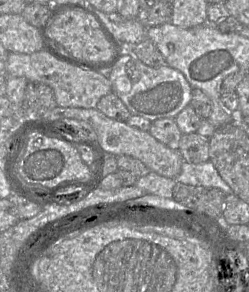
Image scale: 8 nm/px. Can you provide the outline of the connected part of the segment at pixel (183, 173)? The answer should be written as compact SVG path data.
M210 160L203 163L183 161L180 173L174 179L184 184L218 188L225 195L233 193Z

